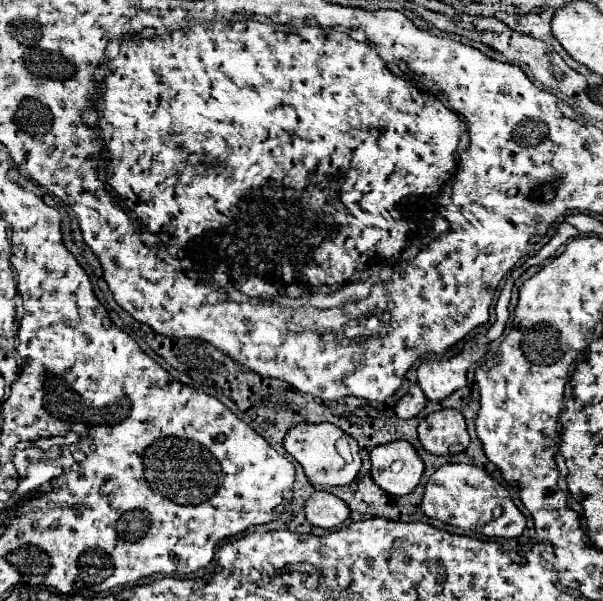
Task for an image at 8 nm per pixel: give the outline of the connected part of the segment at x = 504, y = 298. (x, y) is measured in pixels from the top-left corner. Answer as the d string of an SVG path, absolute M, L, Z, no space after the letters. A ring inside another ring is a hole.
M516 270L516 272L514 272L514 276L506 282L506 286L504 286L504 290L502 290L502 294L500 294L498 302L496 302L496 322L494 322L494 326L496 326L496 338L500 338L500 336L502 336L502 332L504 332L504 324L506 324L506 320L508 320L510 290L512 290L512 286L514 286L516 276L520 276L520 272L518 272L518 270Z

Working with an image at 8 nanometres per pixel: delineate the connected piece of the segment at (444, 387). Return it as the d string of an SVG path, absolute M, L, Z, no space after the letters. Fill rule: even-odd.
M458 354L450 360L440 362L424 362L418 368L418 384L424 390L426 398L432 402L440 402L458 388L466 386L466 372L470 362Z

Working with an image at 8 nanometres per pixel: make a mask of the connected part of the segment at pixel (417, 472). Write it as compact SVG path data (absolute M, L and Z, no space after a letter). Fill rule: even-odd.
M404 440L388 442L376 446L370 452L372 460L372 480L394 496L410 494L424 472L424 462L412 448L412 444Z

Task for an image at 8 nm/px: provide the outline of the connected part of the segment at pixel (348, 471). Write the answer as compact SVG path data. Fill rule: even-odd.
M298 424L292 428L286 438L284 438L284 448L290 456L294 456L300 466L304 468L306 478L310 484L320 484L320 486L344 486L350 484L358 470L360 470L360 456L358 456L358 446L352 442L352 460L346 462L338 452L336 452L336 440L346 436L338 426L334 424Z

